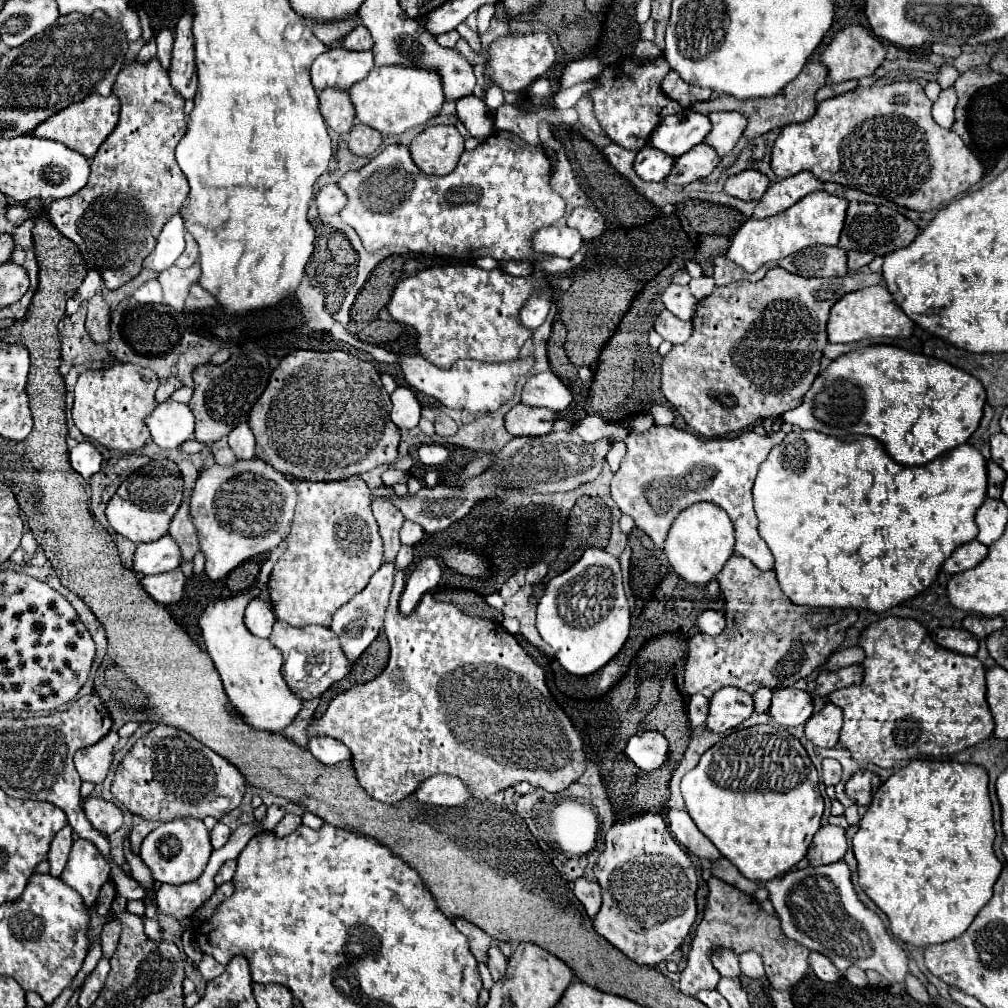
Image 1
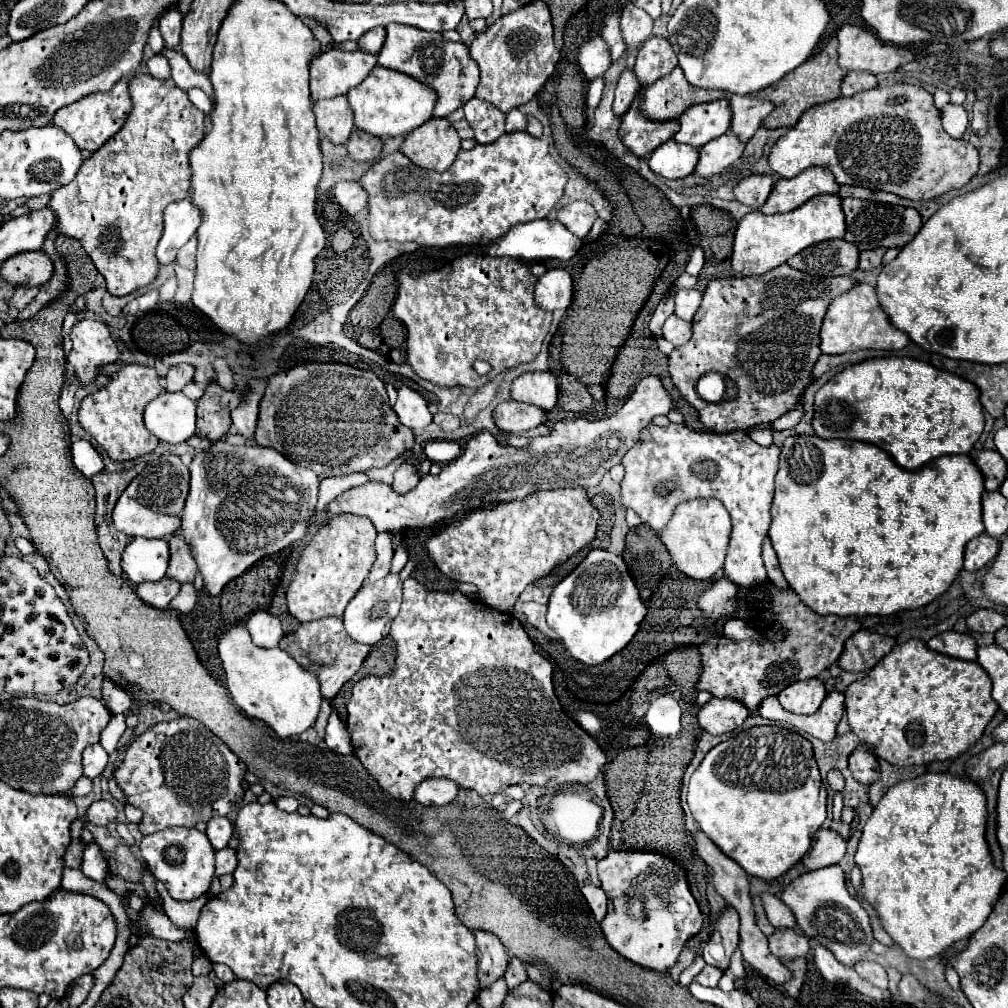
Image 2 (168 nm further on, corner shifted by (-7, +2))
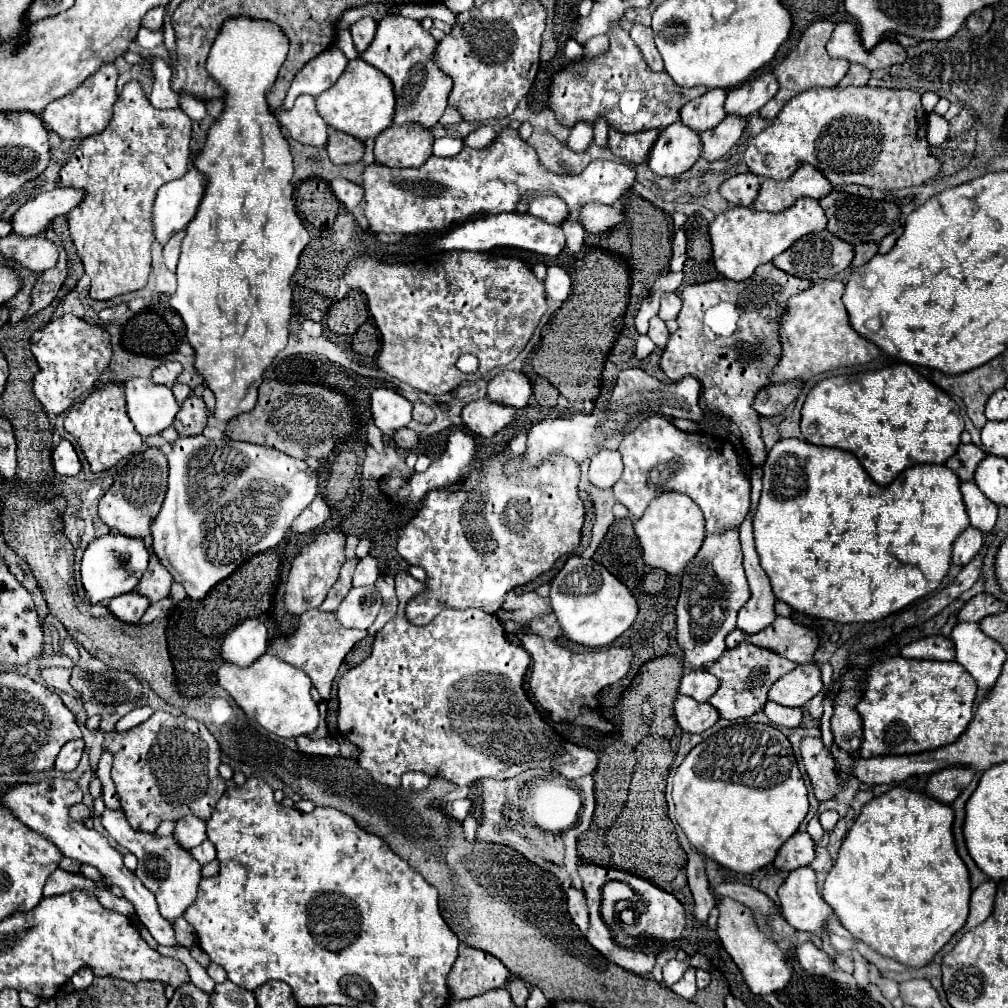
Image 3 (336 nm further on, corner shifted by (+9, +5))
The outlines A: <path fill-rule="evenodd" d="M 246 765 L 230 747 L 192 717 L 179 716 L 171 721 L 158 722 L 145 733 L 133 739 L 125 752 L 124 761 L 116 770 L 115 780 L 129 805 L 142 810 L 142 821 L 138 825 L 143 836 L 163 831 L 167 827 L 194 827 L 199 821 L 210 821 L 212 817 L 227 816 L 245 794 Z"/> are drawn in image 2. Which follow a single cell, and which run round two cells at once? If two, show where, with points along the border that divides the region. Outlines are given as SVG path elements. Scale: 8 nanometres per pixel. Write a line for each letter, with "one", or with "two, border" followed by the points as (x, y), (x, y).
A: one

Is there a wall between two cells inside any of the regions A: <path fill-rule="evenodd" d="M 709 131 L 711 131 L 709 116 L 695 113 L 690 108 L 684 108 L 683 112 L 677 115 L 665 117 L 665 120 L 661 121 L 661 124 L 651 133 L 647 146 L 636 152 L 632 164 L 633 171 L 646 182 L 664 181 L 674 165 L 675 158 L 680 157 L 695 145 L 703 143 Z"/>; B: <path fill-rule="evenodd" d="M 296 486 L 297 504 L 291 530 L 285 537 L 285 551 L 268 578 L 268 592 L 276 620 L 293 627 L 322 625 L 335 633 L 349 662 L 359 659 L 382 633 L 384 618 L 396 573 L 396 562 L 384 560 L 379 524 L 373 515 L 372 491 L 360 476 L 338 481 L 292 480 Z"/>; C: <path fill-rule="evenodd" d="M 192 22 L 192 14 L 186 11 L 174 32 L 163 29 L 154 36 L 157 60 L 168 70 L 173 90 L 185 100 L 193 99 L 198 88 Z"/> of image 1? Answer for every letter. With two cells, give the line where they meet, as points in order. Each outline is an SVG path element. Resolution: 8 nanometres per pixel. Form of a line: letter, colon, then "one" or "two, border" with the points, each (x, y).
A: two, border (647, 145), (649, 144), (674, 158)
B: two, border (384, 560), (370, 577), (367, 584), (331, 616), (330, 627)
C: two, border (174, 32), (172, 51), (168, 69)

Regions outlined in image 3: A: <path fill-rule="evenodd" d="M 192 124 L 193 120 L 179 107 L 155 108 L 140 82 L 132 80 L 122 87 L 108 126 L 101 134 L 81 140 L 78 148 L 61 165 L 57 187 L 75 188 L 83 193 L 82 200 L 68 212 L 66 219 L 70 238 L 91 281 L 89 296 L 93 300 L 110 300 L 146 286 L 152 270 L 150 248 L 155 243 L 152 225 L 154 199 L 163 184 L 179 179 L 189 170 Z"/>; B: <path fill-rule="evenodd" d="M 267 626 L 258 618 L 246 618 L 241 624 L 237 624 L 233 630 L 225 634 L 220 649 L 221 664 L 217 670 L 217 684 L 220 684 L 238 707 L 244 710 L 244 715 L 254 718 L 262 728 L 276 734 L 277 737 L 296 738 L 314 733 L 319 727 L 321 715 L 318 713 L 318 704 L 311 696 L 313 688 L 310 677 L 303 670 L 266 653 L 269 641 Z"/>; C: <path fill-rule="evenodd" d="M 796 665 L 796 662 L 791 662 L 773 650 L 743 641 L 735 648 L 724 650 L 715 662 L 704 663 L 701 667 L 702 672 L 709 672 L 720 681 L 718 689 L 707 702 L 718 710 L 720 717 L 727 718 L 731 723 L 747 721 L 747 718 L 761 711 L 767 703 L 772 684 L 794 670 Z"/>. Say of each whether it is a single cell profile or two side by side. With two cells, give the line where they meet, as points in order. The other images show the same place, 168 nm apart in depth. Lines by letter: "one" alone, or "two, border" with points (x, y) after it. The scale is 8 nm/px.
A: one
B: two, border (265, 653), (245, 666), (221, 659)
C: one

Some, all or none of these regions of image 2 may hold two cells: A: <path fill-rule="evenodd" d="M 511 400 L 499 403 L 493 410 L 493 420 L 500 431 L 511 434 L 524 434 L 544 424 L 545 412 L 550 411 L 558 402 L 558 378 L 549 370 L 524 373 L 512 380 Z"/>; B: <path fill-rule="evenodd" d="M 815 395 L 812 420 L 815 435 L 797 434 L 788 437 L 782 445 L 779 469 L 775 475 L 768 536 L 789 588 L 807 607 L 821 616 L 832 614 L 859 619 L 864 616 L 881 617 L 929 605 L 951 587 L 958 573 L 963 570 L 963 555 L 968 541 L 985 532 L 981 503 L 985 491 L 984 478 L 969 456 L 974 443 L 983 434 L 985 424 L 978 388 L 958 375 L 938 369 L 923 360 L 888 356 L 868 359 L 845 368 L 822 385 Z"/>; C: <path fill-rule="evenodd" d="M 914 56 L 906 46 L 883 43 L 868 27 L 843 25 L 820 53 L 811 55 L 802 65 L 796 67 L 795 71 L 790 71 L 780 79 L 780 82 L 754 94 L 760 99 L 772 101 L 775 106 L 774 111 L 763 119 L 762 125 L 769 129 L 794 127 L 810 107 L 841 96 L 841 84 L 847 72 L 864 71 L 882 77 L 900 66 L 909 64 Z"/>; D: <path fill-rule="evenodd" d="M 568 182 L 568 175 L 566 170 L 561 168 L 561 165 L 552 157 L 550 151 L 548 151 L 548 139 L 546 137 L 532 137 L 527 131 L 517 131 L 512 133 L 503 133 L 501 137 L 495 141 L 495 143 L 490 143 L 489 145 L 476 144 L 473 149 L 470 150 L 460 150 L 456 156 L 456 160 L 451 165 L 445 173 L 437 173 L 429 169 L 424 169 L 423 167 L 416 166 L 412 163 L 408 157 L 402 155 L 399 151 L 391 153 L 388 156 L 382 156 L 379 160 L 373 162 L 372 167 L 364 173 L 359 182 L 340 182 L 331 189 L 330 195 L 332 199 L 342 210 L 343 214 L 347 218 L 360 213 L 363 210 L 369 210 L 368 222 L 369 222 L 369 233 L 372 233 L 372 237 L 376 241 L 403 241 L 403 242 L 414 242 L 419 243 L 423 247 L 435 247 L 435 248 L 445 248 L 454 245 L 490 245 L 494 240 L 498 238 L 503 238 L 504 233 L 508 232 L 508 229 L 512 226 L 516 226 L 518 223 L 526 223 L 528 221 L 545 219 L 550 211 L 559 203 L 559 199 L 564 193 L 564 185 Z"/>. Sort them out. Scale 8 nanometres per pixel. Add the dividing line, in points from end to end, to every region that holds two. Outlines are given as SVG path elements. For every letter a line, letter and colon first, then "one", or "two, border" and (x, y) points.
A: two, border (511, 400), (536, 404), (545, 411)
B: two, border (815, 435), (870, 442), (906, 470), (920, 468), (943, 454), (968, 454)
C: two, border (836, 35), (838, 42), (836, 48), (838, 55), (837, 63), (846, 72)
D: two, border (359, 181), (368, 195), (367, 208)

